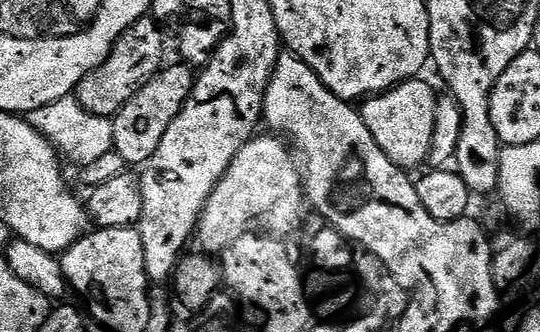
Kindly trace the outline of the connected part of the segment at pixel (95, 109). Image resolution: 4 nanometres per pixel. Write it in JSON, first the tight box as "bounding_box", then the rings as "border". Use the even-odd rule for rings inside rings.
{"bounding_box":[76,17,166,120],"border":[[[153,17],[137,19],[135,23],[125,31],[121,37],[112,45],[108,57],[92,73],[80,81],[76,92],[78,104],[88,113],[96,117],[104,117],[113,120],[115,115],[156,77],[164,66],[162,54],[166,47],[162,44],[162,31],[159,20]]]}

